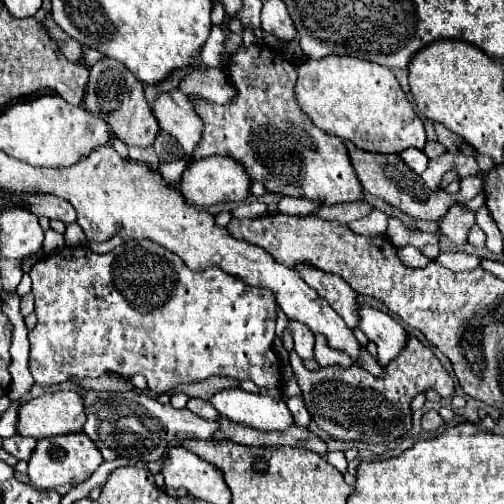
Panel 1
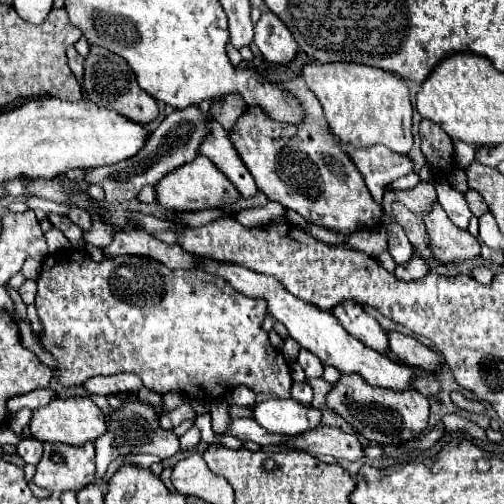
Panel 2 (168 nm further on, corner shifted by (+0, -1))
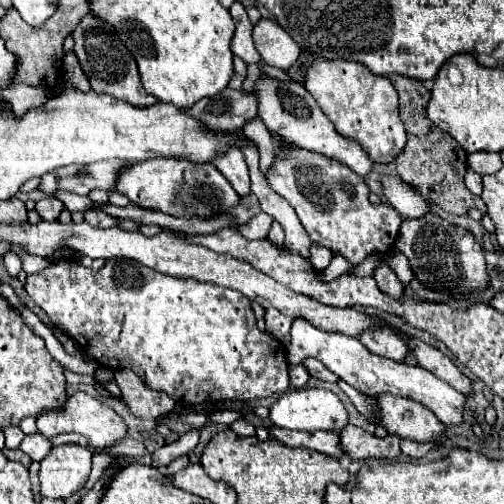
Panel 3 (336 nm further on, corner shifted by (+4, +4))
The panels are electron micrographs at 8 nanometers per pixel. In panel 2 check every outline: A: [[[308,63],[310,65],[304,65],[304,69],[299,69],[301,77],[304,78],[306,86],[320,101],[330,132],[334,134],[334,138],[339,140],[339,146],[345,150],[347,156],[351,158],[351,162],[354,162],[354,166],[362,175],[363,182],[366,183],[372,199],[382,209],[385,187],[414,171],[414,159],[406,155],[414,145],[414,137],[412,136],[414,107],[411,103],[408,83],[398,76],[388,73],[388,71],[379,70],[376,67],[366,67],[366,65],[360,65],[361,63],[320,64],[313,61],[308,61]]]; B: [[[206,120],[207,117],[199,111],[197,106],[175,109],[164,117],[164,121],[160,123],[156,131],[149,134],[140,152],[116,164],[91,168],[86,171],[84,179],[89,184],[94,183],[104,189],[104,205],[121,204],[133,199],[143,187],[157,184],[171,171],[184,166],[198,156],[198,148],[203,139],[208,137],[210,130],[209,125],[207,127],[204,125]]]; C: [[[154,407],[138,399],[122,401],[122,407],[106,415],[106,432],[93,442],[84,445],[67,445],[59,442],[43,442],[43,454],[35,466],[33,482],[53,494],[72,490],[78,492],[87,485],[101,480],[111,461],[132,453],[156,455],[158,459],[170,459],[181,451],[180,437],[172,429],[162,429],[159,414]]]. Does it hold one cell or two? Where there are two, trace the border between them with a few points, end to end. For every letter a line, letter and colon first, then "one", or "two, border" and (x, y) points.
A: two, border (339, 142), (349, 143), (355, 147), (381, 144), (395, 152), (405, 154)
B: one
C: two, border (93, 442), (94, 460), (96, 478)

